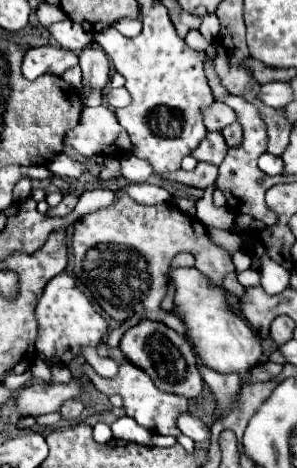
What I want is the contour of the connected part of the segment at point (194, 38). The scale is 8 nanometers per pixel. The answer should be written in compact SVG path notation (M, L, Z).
M198 29L188 31L188 35L186 35L184 41L186 41L192 49L198 49L198 51L206 51L206 47L208 47L208 41L202 37L202 33L200 33Z

